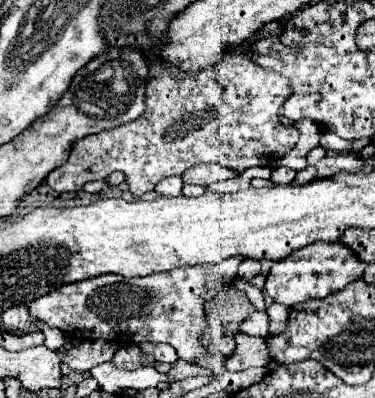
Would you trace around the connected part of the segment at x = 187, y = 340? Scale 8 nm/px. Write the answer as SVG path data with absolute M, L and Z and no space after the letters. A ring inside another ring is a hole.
M207 265L177 267L167 273L153 273L147 277L125 279L121 275L107 273L105 277L91 277L77 285L65 285L53 293L29 303L31 317L45 321L49 327L57 327L63 333L87 341L105 339L117 345L127 343L167 343L175 347L177 355L193 363L203 355L209 355L201 347L201 335L205 331L205 301L211 301L221 289L223 281L213 277Z

